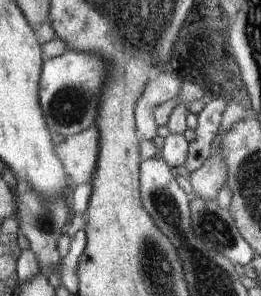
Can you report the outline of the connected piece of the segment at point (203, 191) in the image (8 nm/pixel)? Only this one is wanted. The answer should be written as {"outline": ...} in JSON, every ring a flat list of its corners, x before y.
{"outline":[[222,151,212,157,208,156,204,165,190,174,188,181,192,185,191,194,206,201,214,201,227,181,226,161,222,157]]}

